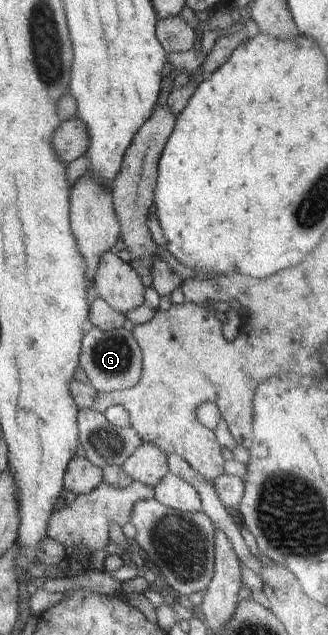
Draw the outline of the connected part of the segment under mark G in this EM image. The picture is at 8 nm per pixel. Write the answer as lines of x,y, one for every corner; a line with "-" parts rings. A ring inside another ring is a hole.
88,326
81,341
79,365
96,392
112,393
130,389
140,381
143,357
134,334
125,328
102,331
98,327

